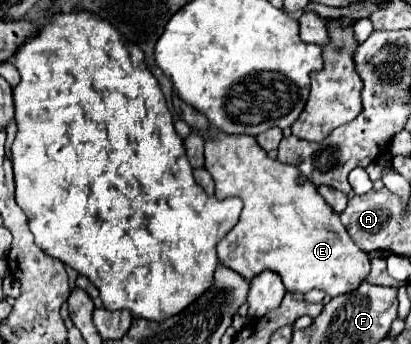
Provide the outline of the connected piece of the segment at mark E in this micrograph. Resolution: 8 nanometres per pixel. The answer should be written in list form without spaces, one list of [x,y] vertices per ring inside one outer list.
[[[217,132],[215,138],[205,142],[205,168],[215,180],[215,196],[239,196],[243,200],[243,212],[239,222],[227,232],[227,236],[217,244],[217,254],[223,266],[231,266],[245,280],[251,280],[263,270],[275,270],[289,292],[309,292],[311,288],[325,290],[329,298],[351,292],[369,274],[369,256],[355,246],[339,214],[319,196],[317,186],[305,178],[293,164],[283,164],[267,156],[259,148],[255,136],[245,134],[225,134]]]

